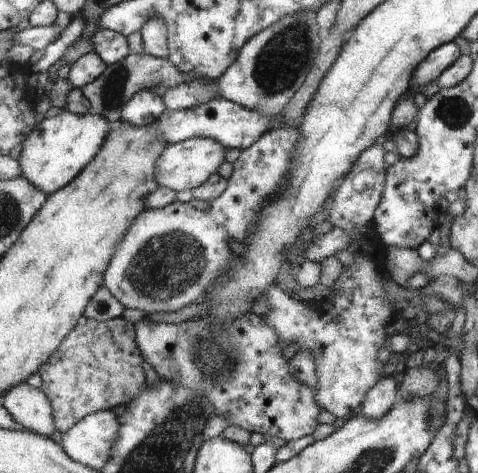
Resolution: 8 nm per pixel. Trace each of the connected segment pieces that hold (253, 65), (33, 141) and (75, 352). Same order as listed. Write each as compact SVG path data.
M306 11L284 16L278 23L264 28L264 32L260 31L260 36L248 40L239 58L218 81L222 96L264 116L278 118L314 66L323 35L318 29L316 13Z
M72 111L44 118L23 144L21 156L24 176L50 196L66 188L100 154L111 135L110 120L96 113L78 116Z
M84 315L79 327L64 340L63 346L52 356L48 364L44 364L40 370L44 378L42 389L51 397L55 407L56 426L61 433L66 434L70 428L74 428L76 424L80 424L80 420L86 419L91 414L111 410L121 404L129 405L144 392L146 388L144 362L147 360L137 337L137 324L124 317L97 321Z

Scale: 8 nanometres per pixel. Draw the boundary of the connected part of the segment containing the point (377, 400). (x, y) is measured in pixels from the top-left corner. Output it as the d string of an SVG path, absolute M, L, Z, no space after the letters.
M396 374L384 375L370 391L367 392L364 399L363 406L361 408L361 414L372 418L372 420L378 420L382 416L386 415L391 410L396 402L396 382L394 379Z

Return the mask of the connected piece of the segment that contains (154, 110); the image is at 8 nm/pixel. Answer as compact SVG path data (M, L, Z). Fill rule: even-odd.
M151 90L139 92L126 105L122 122L132 126L150 126L162 118L168 110L163 96Z

